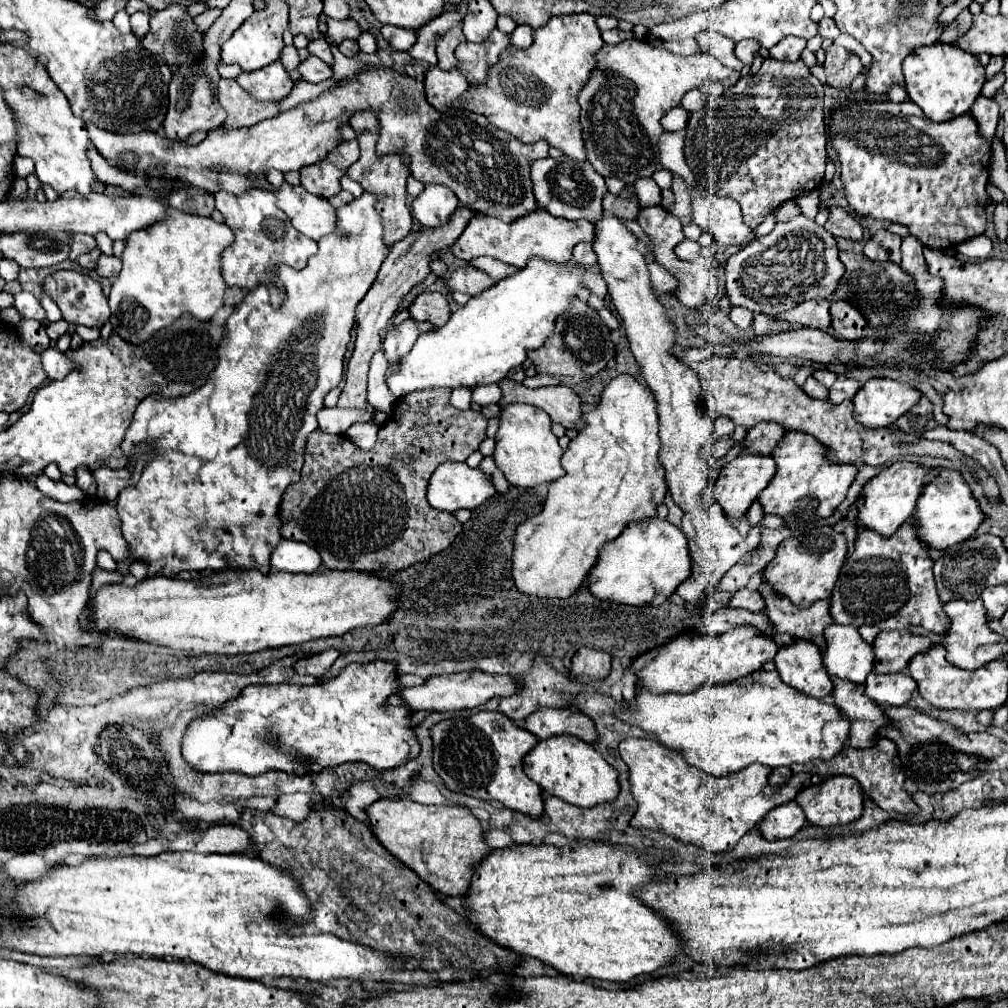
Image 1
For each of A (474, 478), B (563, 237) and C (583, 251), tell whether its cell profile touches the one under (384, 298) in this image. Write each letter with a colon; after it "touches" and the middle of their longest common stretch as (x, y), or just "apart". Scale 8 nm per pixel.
A: apart
B: touches (463, 230)
C: apart

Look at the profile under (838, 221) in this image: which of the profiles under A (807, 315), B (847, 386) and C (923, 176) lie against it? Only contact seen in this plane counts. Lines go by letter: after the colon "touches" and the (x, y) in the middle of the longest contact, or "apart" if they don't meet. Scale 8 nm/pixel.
A: apart
B: apart
C: touches (856, 216)

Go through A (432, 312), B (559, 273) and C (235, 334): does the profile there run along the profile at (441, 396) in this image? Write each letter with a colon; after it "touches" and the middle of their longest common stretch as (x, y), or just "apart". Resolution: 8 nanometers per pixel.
A: apart
B: touches (423, 390)
C: touches (292, 483)

